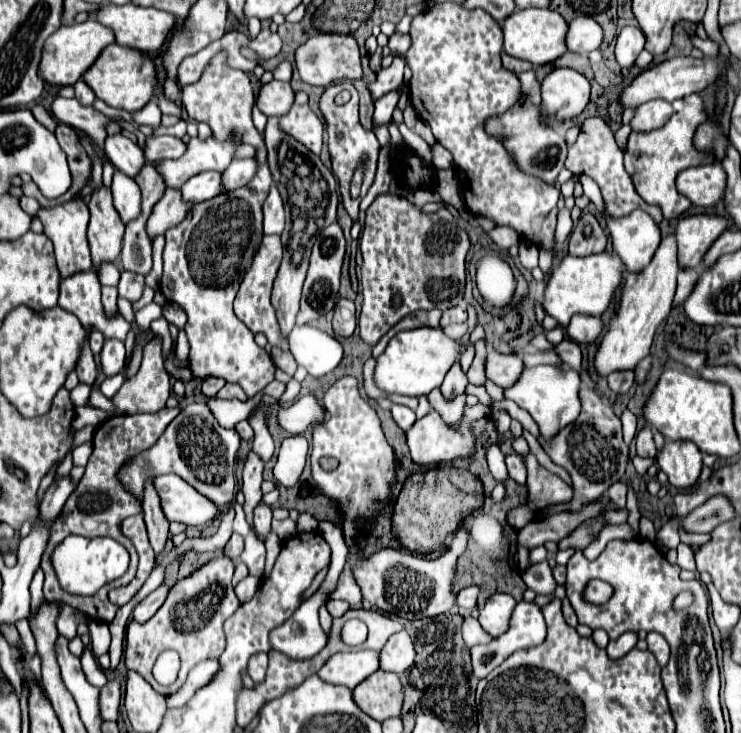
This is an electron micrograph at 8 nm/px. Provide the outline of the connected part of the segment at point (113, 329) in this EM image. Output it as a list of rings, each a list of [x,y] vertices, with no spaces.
[[[89,270],[61,280],[57,304],[67,312],[75,314],[85,328],[93,326],[101,330],[105,338],[115,336],[119,340],[125,340],[127,332],[131,330],[131,324],[121,314],[115,316],[115,320],[107,320],[107,316],[103,316],[99,296],[101,296],[101,284],[97,276]]]

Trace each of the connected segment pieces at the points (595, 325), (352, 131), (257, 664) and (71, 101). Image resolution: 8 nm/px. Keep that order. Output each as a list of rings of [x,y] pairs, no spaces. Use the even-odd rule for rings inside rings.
[[[575,314],[571,318],[571,322],[563,328],[565,330],[565,338],[573,340],[573,342],[581,342],[581,344],[589,344],[593,342],[597,336],[601,336],[603,332],[603,322],[595,316],[585,316],[585,314]]]
[[[341,82],[341,84],[331,84],[325,88],[323,96],[321,96],[321,112],[325,116],[325,122],[327,122],[327,132],[329,132],[329,152],[331,152],[331,162],[333,162],[333,174],[337,176],[339,180],[339,186],[341,186],[341,194],[343,194],[343,202],[345,202],[345,210],[349,212],[349,216],[353,220],[357,220],[357,214],[359,214],[359,202],[361,198],[367,194],[367,190],[371,188],[373,184],[373,178],[375,178],[375,170],[377,170],[377,154],[379,154],[379,142],[375,138],[375,134],[371,130],[365,130],[359,122],[359,114],[357,114],[357,102],[359,102],[359,96],[357,96],[357,90],[353,86],[349,86],[353,82]],[[341,90],[351,90],[351,102],[343,104],[343,106],[337,106],[333,102],[335,94],[341,92]],[[363,154],[367,154],[367,162],[363,166],[365,170],[365,180],[363,180],[363,186],[361,186],[361,196],[357,200],[353,200],[349,196],[349,184],[351,184],[351,178],[353,178],[353,172],[355,168],[359,166]]]
[[[267,654],[251,656],[249,664],[247,664],[247,670],[249,670],[249,676],[253,678],[253,682],[263,682],[265,672],[267,672]]]
[[[57,96],[51,102],[49,112],[57,122],[87,132],[91,140],[103,148],[103,136],[107,136],[105,124],[111,122],[107,116],[103,116],[93,108],[83,108],[83,104],[79,104],[75,98],[61,98],[61,96]]]

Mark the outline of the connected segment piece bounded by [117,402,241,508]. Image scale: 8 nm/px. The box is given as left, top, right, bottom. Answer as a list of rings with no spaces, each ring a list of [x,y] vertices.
[[[193,402],[181,410],[181,414],[165,428],[151,448],[125,462],[117,476],[123,490],[131,492],[131,496],[141,502],[143,486],[149,478],[173,472],[191,484],[199,494],[207,496],[215,506],[223,508],[235,500],[235,458],[239,444],[241,438],[235,430],[221,428],[205,404]]]

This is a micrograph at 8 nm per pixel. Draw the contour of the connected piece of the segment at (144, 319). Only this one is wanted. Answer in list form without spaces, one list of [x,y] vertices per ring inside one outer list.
[[[147,304],[147,306],[143,306],[143,308],[135,314],[135,320],[137,320],[137,324],[139,324],[141,328],[149,328],[151,320],[157,320],[157,318],[161,318],[161,316],[163,316],[163,312],[161,312],[161,306],[159,306],[159,304]]]

